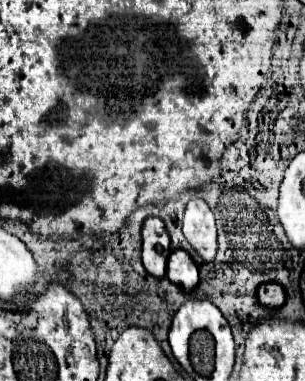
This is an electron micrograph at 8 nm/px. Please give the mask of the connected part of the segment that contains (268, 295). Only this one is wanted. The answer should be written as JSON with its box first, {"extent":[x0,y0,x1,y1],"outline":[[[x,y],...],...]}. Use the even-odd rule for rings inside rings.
{"extent":[258,282,286,308],"outline":[[[268,282],[268,284],[262,284],[258,288],[258,302],[262,306],[270,306],[270,308],[280,308],[286,300],[286,292],[280,284],[276,282]]]}

